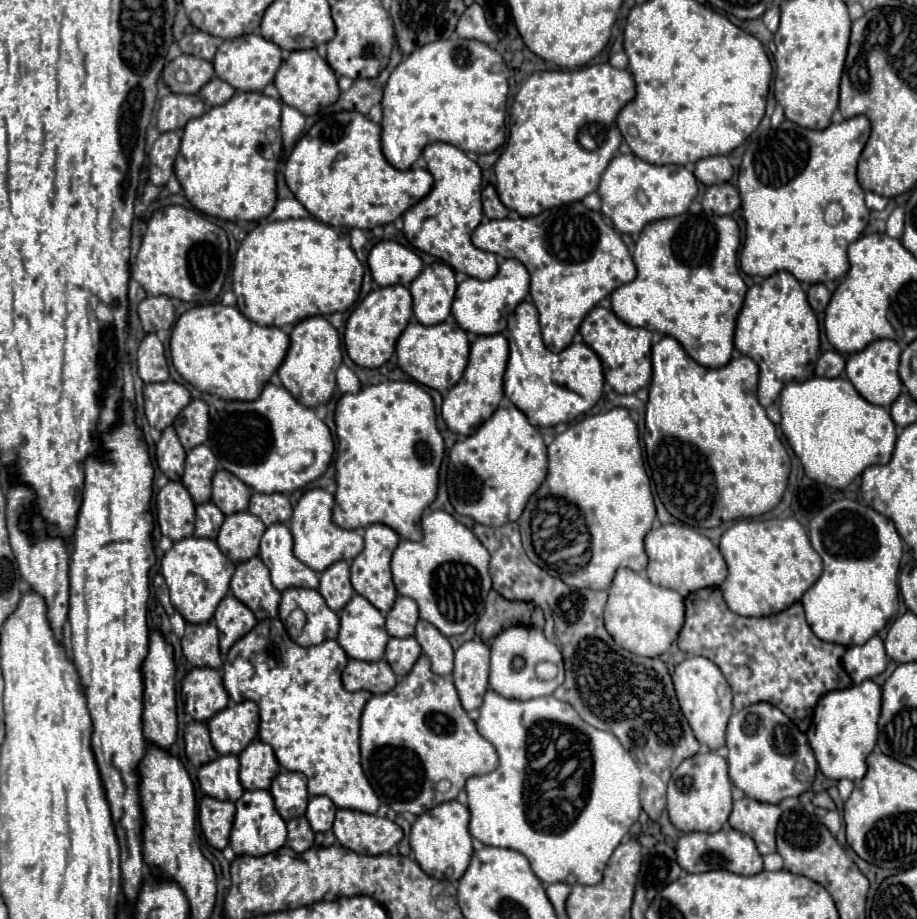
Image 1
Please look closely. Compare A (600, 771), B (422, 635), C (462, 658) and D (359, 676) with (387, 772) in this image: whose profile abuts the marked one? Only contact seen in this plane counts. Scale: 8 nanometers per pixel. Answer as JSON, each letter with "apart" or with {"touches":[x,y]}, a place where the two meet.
{"A":{"touches":[493,748]},"B":{"touches":[431,667]},"C":{"touches":[458,695]},"D":{"touches":[388,690]}}

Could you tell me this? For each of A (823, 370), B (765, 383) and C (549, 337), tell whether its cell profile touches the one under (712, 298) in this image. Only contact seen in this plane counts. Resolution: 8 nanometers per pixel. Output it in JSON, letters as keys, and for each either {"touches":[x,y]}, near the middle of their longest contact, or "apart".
{"A":"apart","B":{"touches":[736,319]},"C":{"touches":[627,282]}}

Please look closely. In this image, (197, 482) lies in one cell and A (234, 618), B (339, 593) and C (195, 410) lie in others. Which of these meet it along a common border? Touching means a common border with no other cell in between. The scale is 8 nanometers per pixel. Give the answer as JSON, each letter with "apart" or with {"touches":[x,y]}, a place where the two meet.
{"A":"apart","B":"apart","C":{"touches":[195,446]}}

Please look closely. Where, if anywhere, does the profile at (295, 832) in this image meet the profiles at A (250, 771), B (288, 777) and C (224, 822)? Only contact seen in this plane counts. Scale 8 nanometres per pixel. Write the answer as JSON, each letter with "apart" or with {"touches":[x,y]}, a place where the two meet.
{"A":"apart","B":{"touches":[295,818]},"C":"apart"}

